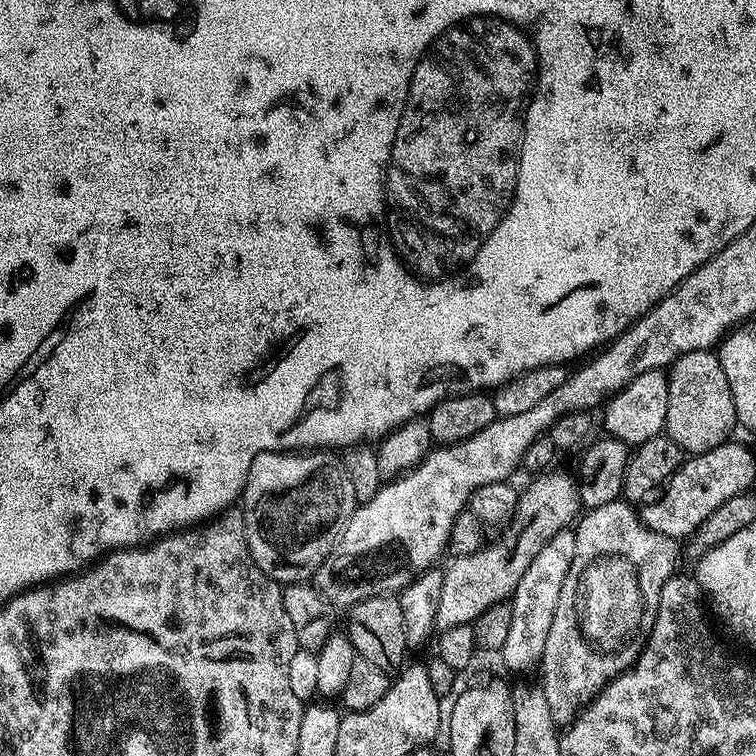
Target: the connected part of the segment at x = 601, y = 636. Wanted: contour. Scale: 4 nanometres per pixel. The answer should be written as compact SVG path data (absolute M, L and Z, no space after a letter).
M623 498L614 502L606 502L606 506L587 509L579 517L575 528L576 553L574 554L574 562L570 562L570 570L566 574L566 582L562 582L562 594L558 598L558 610L554 610L554 623L550 625L550 634L546 634L546 646L544 647L544 654L541 657L540 663L542 669L544 668L542 687L546 694L546 702L550 705L550 714L554 714L556 723L560 726L571 724L575 720L577 712L589 700L592 700L597 693L603 690L615 676L622 675L640 656L641 650L647 646L650 634L654 630L654 622L658 614L658 598L662 598L662 586L666 586L666 582L671 580L677 571L676 556L678 560L677 541L671 540L668 536L662 536L645 527L638 515L637 509Z

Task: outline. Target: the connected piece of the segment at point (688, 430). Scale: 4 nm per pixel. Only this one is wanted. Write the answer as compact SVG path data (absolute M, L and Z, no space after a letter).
M694 350L690 354L682 354L667 369L668 393L666 394L666 422L664 432L680 447L685 454L695 454L714 450L718 446L729 443L732 431L737 431L736 411L734 410L734 394L730 394L730 382L726 382L726 374L722 370L719 355L712 350Z

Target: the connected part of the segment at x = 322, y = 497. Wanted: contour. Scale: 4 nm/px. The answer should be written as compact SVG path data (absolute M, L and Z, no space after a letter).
M335 451L260 452L254 462L250 462L248 481L244 483L242 493L242 511L250 554L256 565L281 585L307 581L315 577L322 562L326 562L357 507L354 482L350 482L344 461Z

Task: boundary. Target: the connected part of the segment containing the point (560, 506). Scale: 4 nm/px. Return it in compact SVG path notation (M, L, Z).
M548 472L539 475L532 485L516 497L516 508L512 519L504 525L496 541L485 543L483 548L474 554L455 557L449 568L443 569L442 595L438 598L438 614L436 627L447 630L454 626L472 624L480 617L482 610L490 610L490 606L505 603L516 593L518 582L522 582L522 574L534 562L550 542L550 538L561 535L568 523L581 515L582 505L577 483L562 472Z

